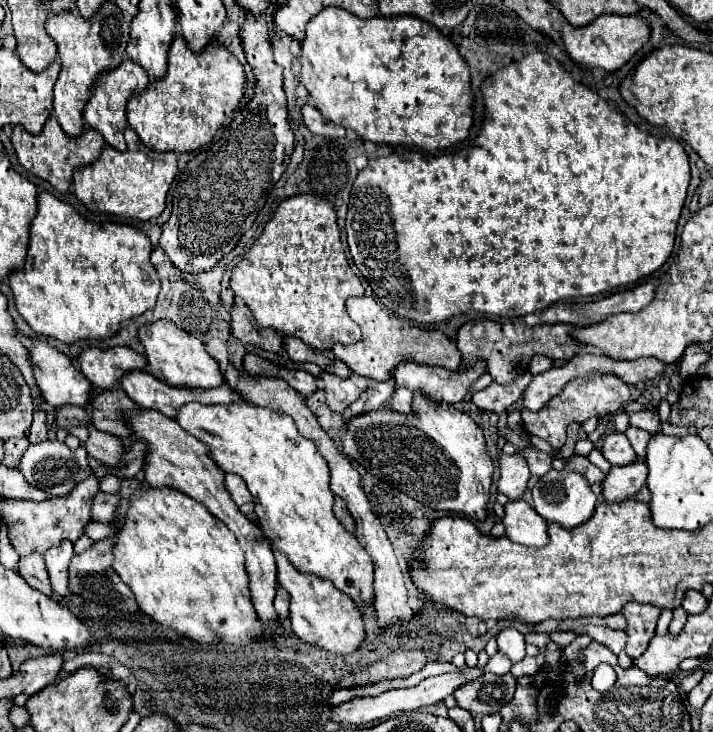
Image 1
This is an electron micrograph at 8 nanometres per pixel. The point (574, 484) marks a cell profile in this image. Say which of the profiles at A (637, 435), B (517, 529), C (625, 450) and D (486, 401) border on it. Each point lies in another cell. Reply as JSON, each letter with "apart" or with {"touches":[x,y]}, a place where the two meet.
{"A":"apart","B":{"touches":[539,515]},"C":"apart","D":"apart"}

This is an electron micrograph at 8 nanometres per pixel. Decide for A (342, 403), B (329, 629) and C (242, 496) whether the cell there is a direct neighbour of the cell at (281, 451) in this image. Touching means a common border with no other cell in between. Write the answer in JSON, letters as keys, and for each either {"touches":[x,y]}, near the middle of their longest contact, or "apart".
{"A":"apart","B":{"touches":[314,574]},"C":{"touches":[244,482]}}

